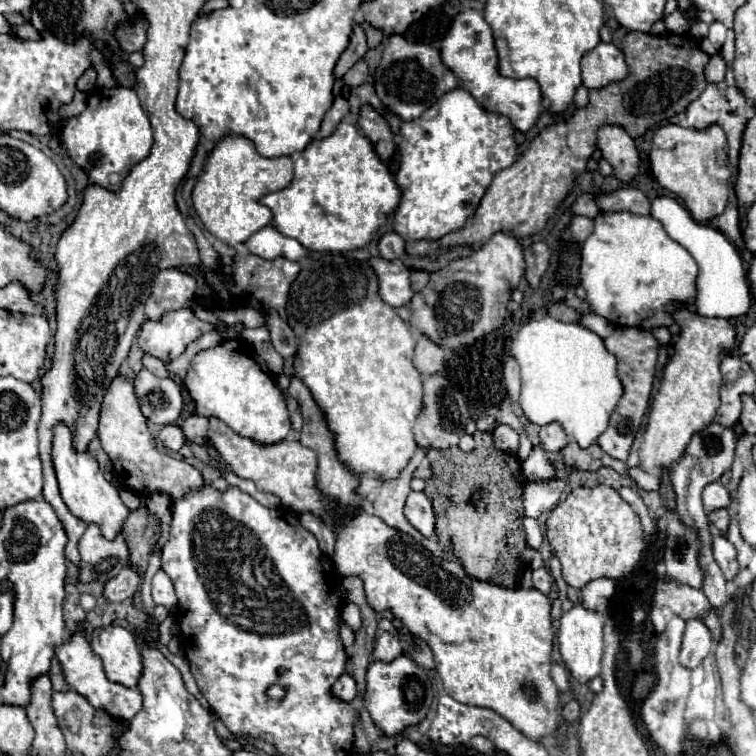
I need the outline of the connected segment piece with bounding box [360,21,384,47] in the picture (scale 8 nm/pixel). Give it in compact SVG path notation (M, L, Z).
M362 21L360 25L362 25L364 33L366 33L366 41L368 41L368 45L370 45L370 47L378 47L378 45L382 43L382 39L384 39L384 33L378 31L378 29L374 29L374 27L370 27L366 21Z

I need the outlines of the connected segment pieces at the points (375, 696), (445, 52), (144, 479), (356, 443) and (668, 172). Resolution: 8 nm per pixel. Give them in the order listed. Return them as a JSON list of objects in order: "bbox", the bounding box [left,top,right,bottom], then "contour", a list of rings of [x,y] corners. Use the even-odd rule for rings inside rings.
[{"bbox":[362,655,432,737],"contour":[[[406,655],[396,657],[392,663],[382,663],[382,661],[374,661],[368,671],[366,671],[366,693],[362,699],[366,711],[370,713],[372,723],[388,737],[394,737],[398,733],[402,733],[406,727],[410,725],[418,725],[432,701],[430,701],[430,677],[428,673],[416,665],[416,661],[412,661]]]},{"bbox":[440,9,542,133],"contour":[[[466,9],[456,15],[450,31],[442,39],[440,57],[442,57],[444,65],[448,65],[448,69],[452,69],[452,73],[456,73],[456,77],[460,77],[462,87],[468,89],[468,93],[472,93],[472,97],[476,97],[476,101],[480,101],[480,105],[484,105],[484,109],[508,117],[510,123],[522,133],[526,133],[538,121],[538,117],[542,113],[542,91],[540,91],[538,81],[530,79],[530,77],[528,79],[510,79],[510,77],[500,75],[498,53],[494,47],[492,29],[480,11]]]},{"bbox":[98,375,204,501],"contour":[[[122,375],[112,379],[108,393],[104,395],[98,437],[100,437],[102,449],[110,457],[114,471],[122,477],[124,485],[142,497],[150,497],[152,493],[160,491],[160,493],[168,493],[174,501],[184,497],[184,493],[190,493],[192,489],[200,489],[204,485],[204,477],[200,475],[196,467],[188,465],[184,459],[168,457],[154,447],[152,443],[154,439],[148,431],[146,419],[140,413],[140,407],[134,395],[134,385]]]},{"bbox":[286,253,422,481],"contour":[[[312,253],[310,259],[306,259],[302,263],[302,269],[298,273],[298,277],[294,279],[290,293],[288,293],[288,303],[286,303],[286,317],[288,317],[288,325],[294,331],[296,339],[298,339],[298,347],[296,347],[296,359],[294,359],[294,373],[296,377],[310,389],[312,397],[316,397],[316,405],[320,405],[320,409],[324,409],[324,419],[328,421],[328,429],[332,429],[334,441],[336,441],[336,453],[338,459],[354,473],[354,475],[364,475],[364,473],[376,473],[380,477],[380,481],[392,481],[398,479],[402,469],[408,465],[408,461],[412,459],[414,451],[416,451],[416,441],[412,435],[412,425],[422,409],[422,375],[418,373],[418,369],[412,365],[412,357],[414,357],[414,347],[416,347],[416,337],[412,335],[408,323],[404,323],[396,311],[384,303],[378,295],[378,277],[372,271],[370,265],[366,265],[364,261],[358,261],[354,257],[342,255],[342,253]]]},{"bbox":[650,123,732,223],"contour":[[[674,123],[660,127],[652,139],[650,165],[656,181],[676,193],[696,221],[706,223],[724,211],[732,173],[726,161],[726,137],[718,125],[704,131],[686,129]]]}]

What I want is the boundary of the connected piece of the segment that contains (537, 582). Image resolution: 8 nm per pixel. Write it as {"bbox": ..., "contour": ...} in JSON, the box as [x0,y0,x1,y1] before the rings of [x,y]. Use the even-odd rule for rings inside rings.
{"bbox":[532,567,552,595],"contour":[[[546,567],[534,569],[534,571],[532,571],[532,585],[534,585],[538,591],[542,591],[544,595],[548,595],[550,589],[552,589],[552,575],[550,575],[550,571],[548,571]]]}

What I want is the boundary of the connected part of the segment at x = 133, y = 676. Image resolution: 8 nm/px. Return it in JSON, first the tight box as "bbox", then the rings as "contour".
{"bbox":[92,625,142,687],"contour":[[[120,625],[98,627],[92,633],[92,651],[102,659],[110,681],[136,687],[142,675],[142,657],[134,635]]]}

